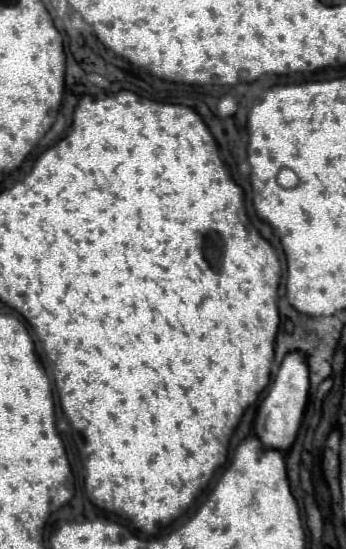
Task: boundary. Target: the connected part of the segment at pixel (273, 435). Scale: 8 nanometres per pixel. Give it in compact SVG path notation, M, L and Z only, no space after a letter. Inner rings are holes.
M303 352L287 354L279 368L279 374L268 386L267 394L259 404L257 418L255 418L255 434L261 440L263 448L271 448L279 452L287 452L291 448L303 418L303 410L306 410L308 405L309 385L309 370Z

